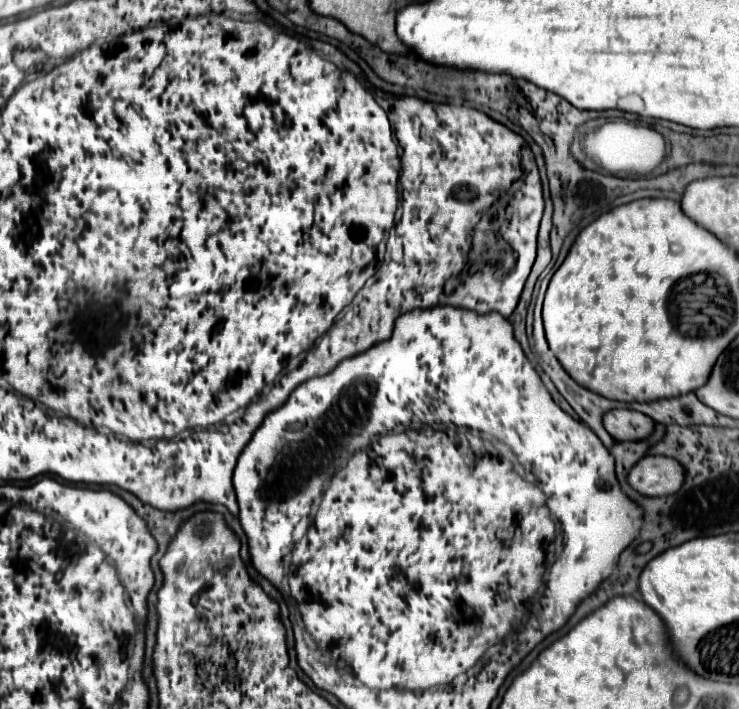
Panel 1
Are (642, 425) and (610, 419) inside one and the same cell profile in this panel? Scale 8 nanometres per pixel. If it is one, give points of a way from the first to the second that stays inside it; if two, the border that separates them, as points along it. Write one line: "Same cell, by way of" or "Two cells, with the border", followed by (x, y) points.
Same cell, by way of (633, 415), (620, 423)

